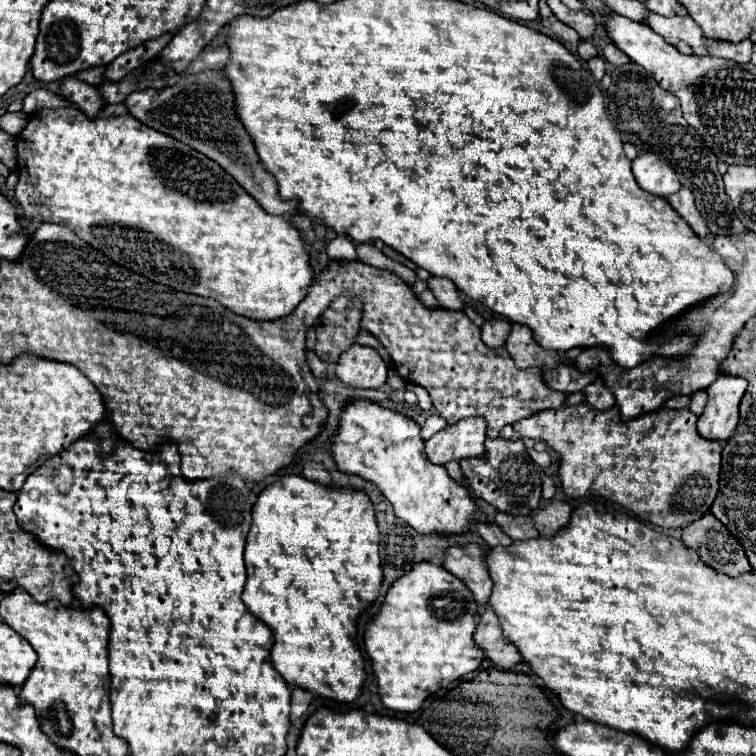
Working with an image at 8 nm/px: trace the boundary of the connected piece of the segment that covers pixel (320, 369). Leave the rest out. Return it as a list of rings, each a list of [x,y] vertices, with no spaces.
[[[306,351],[306,361],[308,361],[308,367],[316,379],[326,377],[326,363],[322,359],[318,359],[318,355],[314,351]]]

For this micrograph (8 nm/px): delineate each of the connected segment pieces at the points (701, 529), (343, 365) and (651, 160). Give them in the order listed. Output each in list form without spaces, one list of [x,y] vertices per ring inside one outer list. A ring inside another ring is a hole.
[[[704,513],[698,521],[684,527],[682,541],[690,549],[698,551],[698,555],[708,565],[726,575],[740,575],[750,571],[750,563],[742,545],[712,513]]]
[[[352,345],[336,363],[336,377],[350,387],[378,389],[386,381],[388,367],[382,357],[366,345]]]
[[[654,153],[638,155],[632,161],[632,173],[634,173],[638,185],[652,195],[668,197],[682,187],[676,171],[668,163],[660,161]]]

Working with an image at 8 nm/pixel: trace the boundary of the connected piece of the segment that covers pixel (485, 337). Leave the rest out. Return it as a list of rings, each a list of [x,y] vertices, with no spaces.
[[[490,319],[482,327],[482,341],[488,347],[502,347],[510,335],[512,323],[508,319]]]

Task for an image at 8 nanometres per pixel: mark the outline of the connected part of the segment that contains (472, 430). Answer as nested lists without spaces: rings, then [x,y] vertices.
[[[482,417],[460,419],[426,441],[426,455],[436,465],[446,465],[452,459],[480,457],[484,455],[484,439],[486,421]]]

